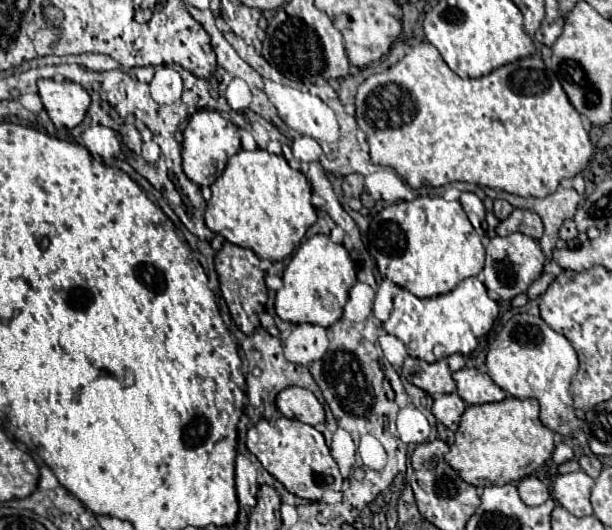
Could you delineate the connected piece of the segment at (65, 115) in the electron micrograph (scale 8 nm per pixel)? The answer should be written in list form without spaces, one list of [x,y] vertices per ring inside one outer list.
[[[39,79],[37,85],[45,111],[57,129],[73,129],[83,121],[91,99],[79,83]]]

